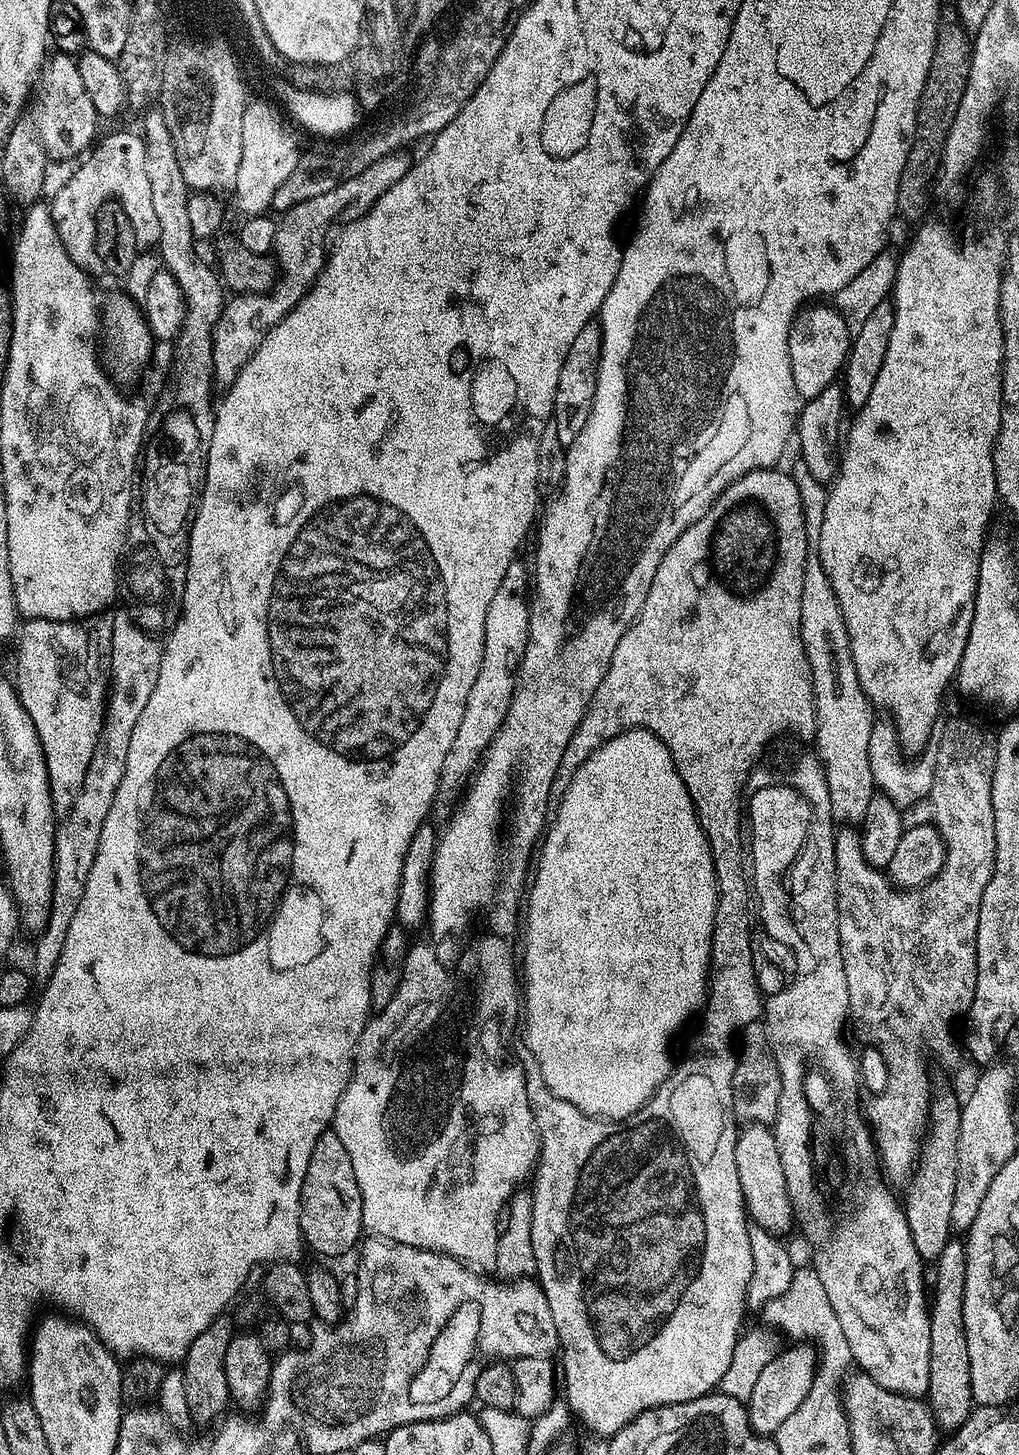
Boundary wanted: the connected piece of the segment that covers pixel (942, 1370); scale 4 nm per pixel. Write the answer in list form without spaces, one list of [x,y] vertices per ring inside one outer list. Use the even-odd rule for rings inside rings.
[[[960,1278],[950,1281],[949,1284],[946,1282],[942,1283],[936,1290],[936,1297],[931,1297],[930,1300],[930,1354],[928,1355],[928,1394],[926,1403],[932,1413],[932,1418],[936,1423],[937,1429],[944,1434],[951,1434],[956,1429],[961,1428],[974,1407],[972,1391],[970,1390],[970,1358],[966,1350],[966,1334],[964,1333],[964,1281]]]

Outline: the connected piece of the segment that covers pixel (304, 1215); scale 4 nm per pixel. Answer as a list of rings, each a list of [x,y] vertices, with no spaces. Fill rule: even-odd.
[[[334,1130],[322,1133],[311,1150],[300,1195],[300,1234],[303,1243],[307,1247],[309,1244],[318,1255],[340,1256],[357,1247],[364,1227],[354,1166],[350,1166],[350,1154],[346,1154],[346,1146],[342,1146],[342,1138]]]

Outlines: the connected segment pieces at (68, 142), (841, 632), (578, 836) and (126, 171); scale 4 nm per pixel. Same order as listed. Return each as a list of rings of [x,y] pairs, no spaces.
[[[52,55],[47,57],[34,85],[34,104],[36,100],[34,119],[44,148],[48,152],[49,161],[56,162],[56,160],[72,160],[75,156],[83,157],[93,147],[98,136],[98,133],[96,134],[98,115],[89,95],[86,94],[77,61],[71,55]]]
[[[816,554],[808,555],[804,567],[800,637],[810,662],[816,703],[814,752],[824,768],[832,815],[837,821],[845,820],[856,826],[863,821],[866,806],[870,806],[870,798],[874,794],[868,758],[874,708],[858,682],[842,610]]]
[[[632,728],[594,750],[594,754],[578,766],[543,833],[526,892],[526,919],[522,924],[522,1044],[538,1058],[538,1070],[542,1070],[542,1078],[546,1078],[546,1086],[554,1095],[570,1102],[570,1106],[578,1106],[578,1110],[588,1116],[617,1121],[633,1116],[660,1089],[660,1083],[667,1080],[674,1067],[672,1039],[676,1031],[701,1011],[706,1000],[716,893],[712,851],[668,747],[645,728]]]
[[[116,132],[104,138],[102,136],[80,163],[82,164],[48,205],[62,246],[74,264],[89,276],[98,278],[104,271],[96,249],[97,220],[109,202],[114,201],[130,220],[130,224],[134,227],[137,249],[157,247],[161,231],[158,214],[151,204],[150,182],[147,181],[146,173],[145,142],[139,133]]]

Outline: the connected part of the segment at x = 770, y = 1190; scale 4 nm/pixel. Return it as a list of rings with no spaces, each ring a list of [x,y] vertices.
[[[749,1123],[739,1129],[736,1145],[732,1149],[749,1221],[771,1234],[781,1234],[788,1227],[793,1227],[792,1203],[786,1190],[786,1174],[782,1174],[782,1158],[778,1154],[773,1129],[766,1124]]]

